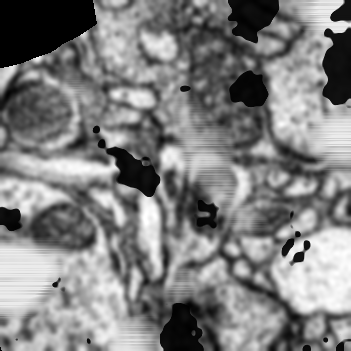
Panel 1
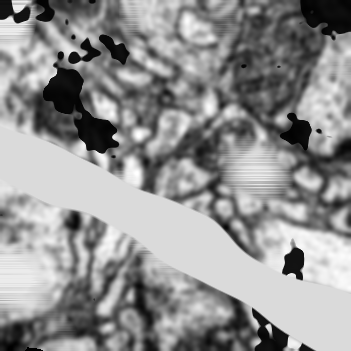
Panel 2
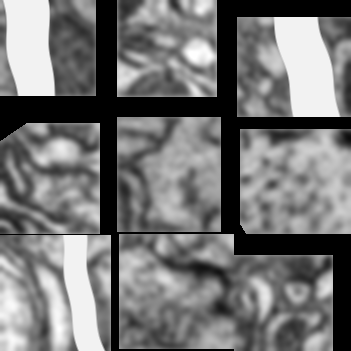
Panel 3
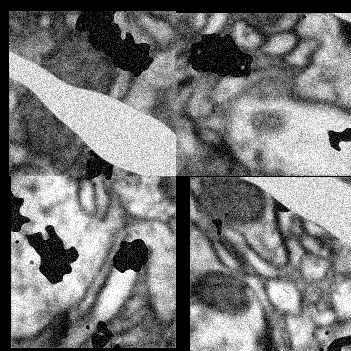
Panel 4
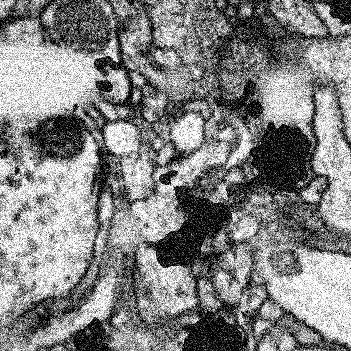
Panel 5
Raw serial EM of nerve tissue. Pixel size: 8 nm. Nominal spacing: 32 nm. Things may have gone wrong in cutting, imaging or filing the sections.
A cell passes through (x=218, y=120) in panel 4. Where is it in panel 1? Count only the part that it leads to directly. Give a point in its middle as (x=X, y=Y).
(x=260, y=280)

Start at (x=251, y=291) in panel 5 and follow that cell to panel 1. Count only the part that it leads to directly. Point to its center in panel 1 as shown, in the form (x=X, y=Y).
(x=316, y=327)

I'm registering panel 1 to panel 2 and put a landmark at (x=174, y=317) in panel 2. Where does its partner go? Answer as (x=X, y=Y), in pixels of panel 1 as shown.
(x=232, y=334)

